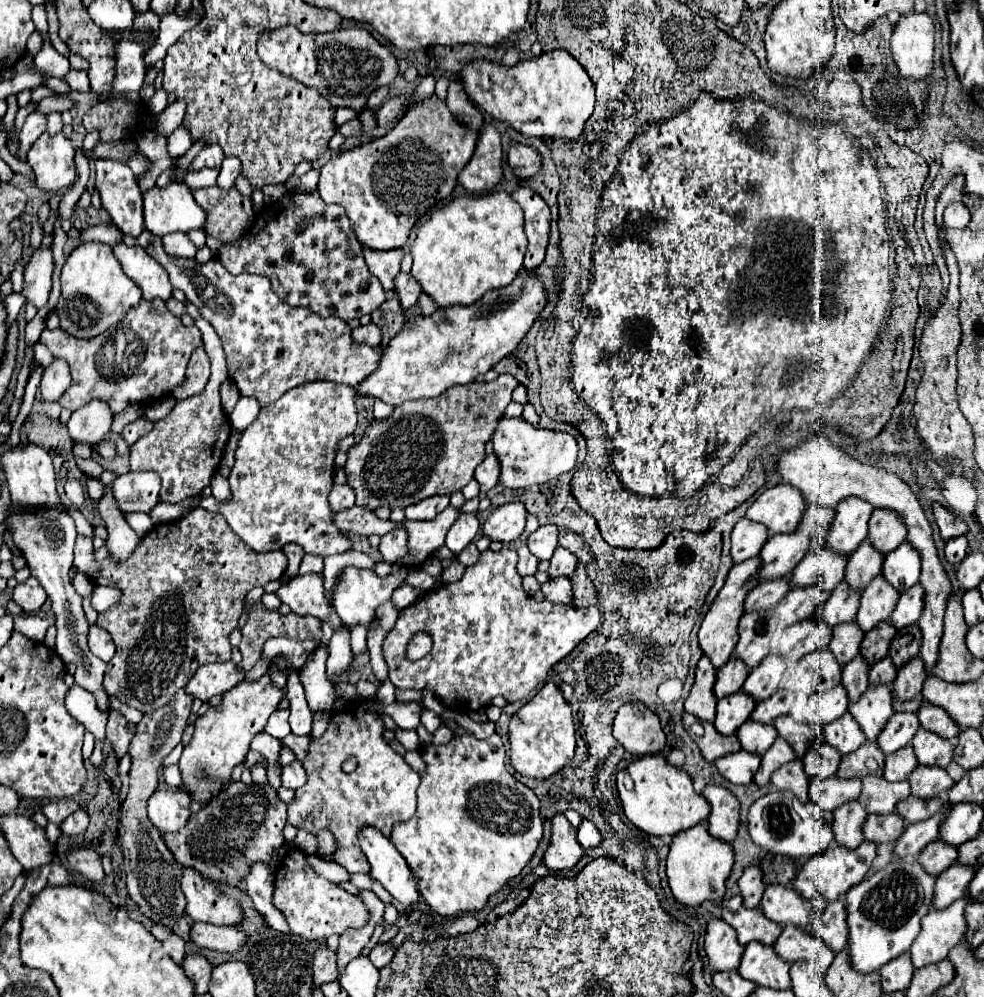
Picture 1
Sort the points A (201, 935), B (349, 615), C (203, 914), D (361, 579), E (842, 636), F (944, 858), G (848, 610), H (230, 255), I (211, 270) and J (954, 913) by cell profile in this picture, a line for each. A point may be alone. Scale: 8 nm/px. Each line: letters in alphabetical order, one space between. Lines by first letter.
A
B D
C
E
F
G
H
I
J

